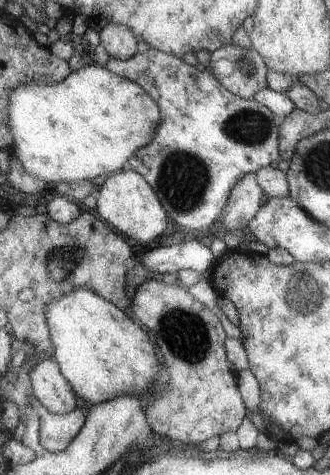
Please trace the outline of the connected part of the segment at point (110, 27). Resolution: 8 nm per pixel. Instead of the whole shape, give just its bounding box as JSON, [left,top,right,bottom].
[99,22,138,59]

